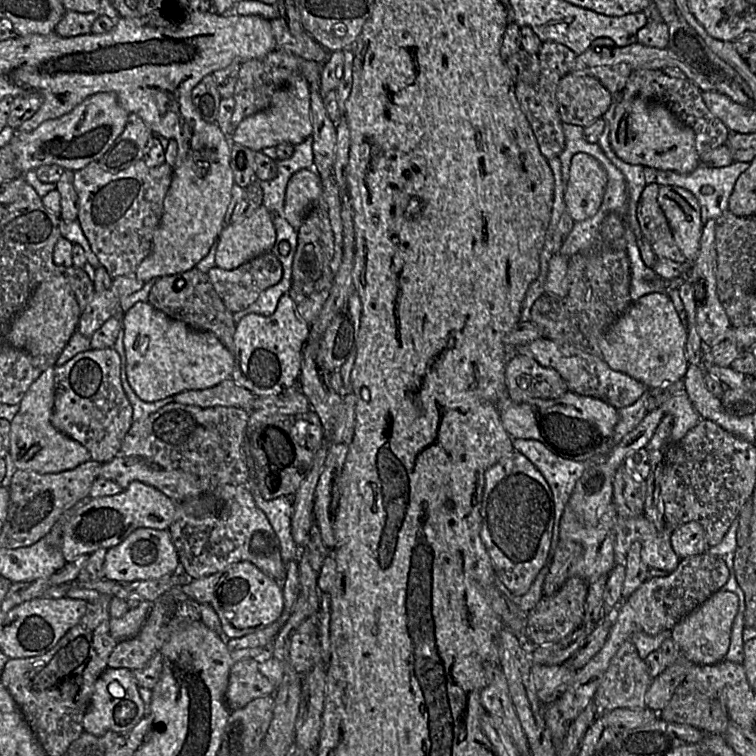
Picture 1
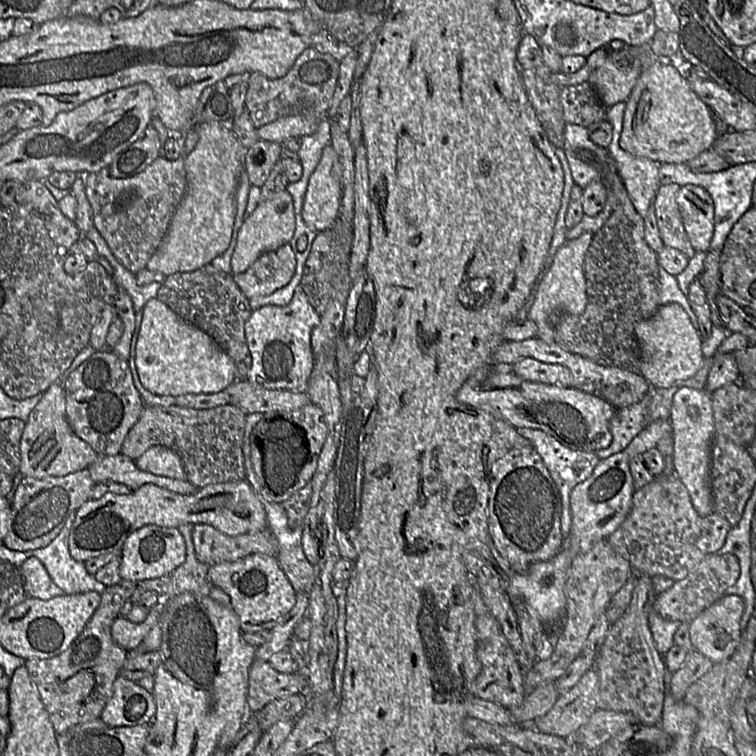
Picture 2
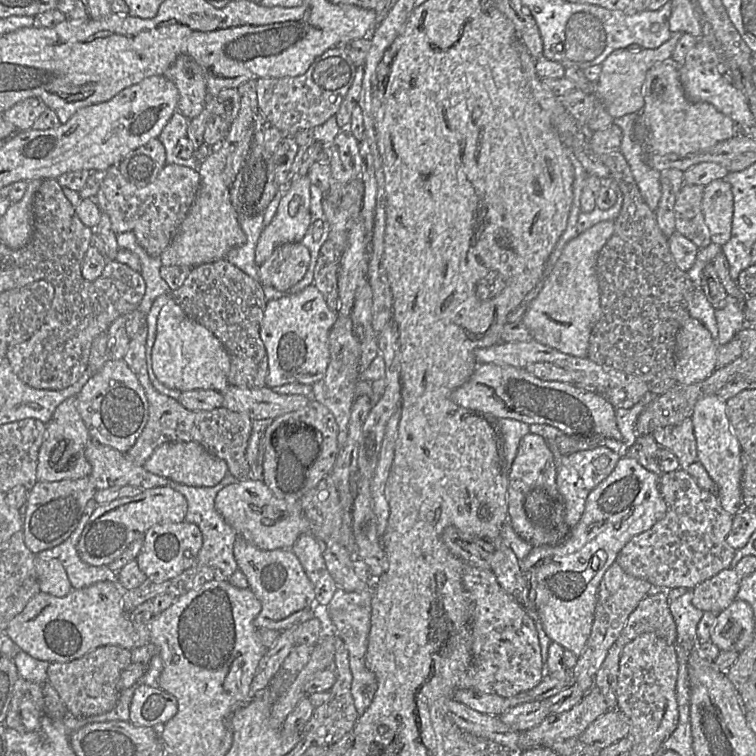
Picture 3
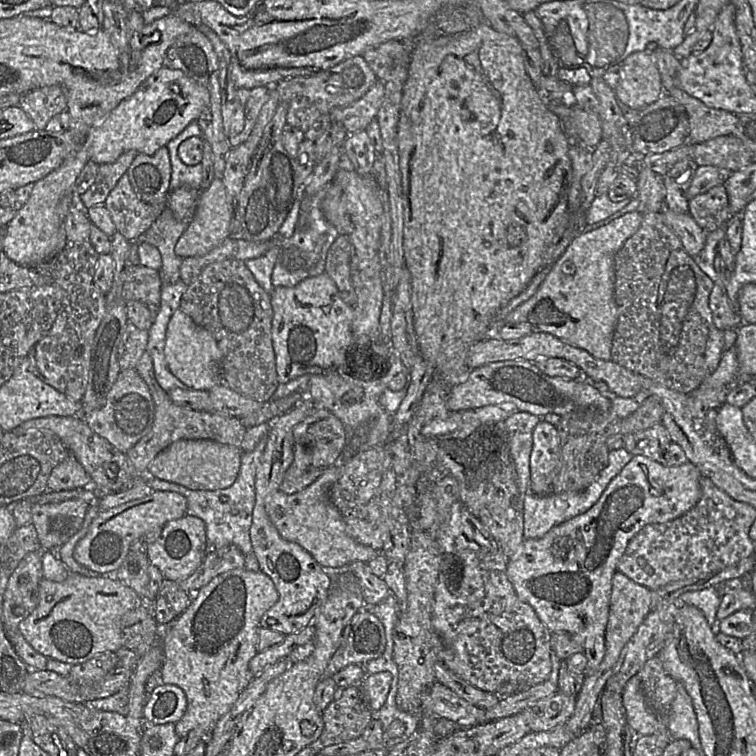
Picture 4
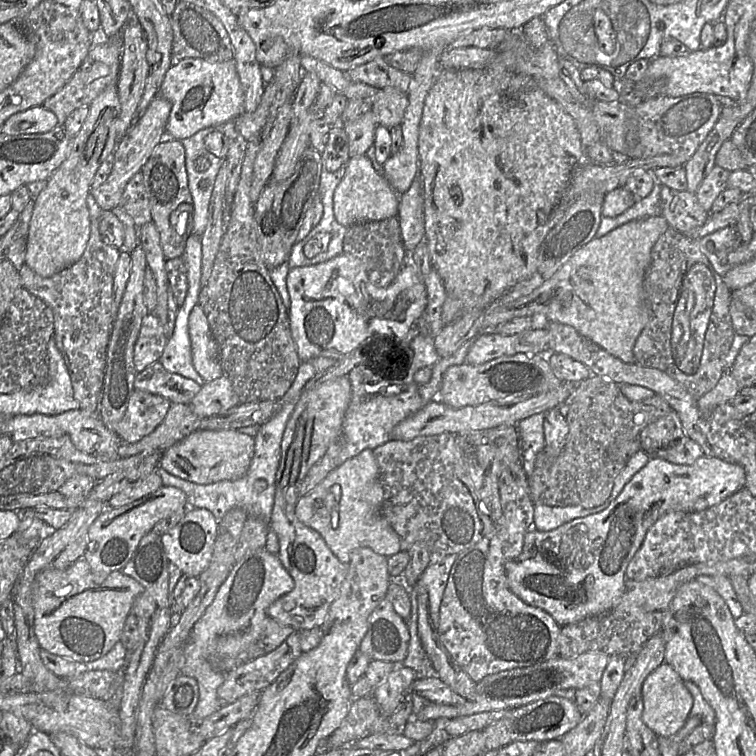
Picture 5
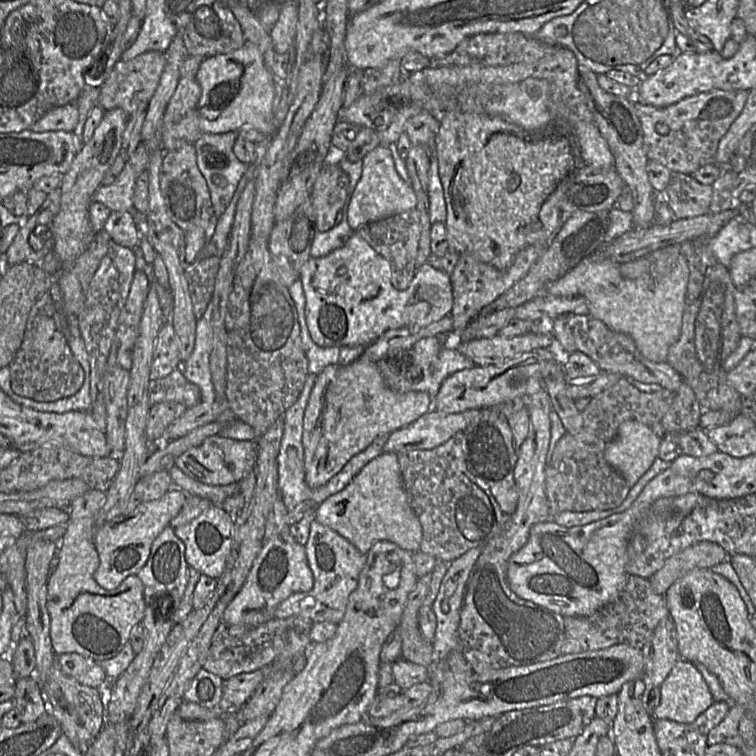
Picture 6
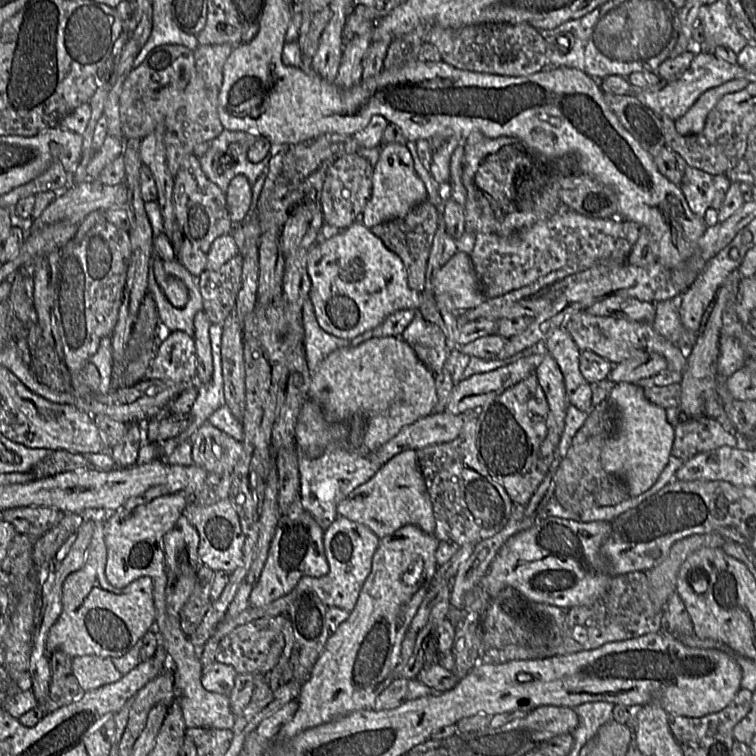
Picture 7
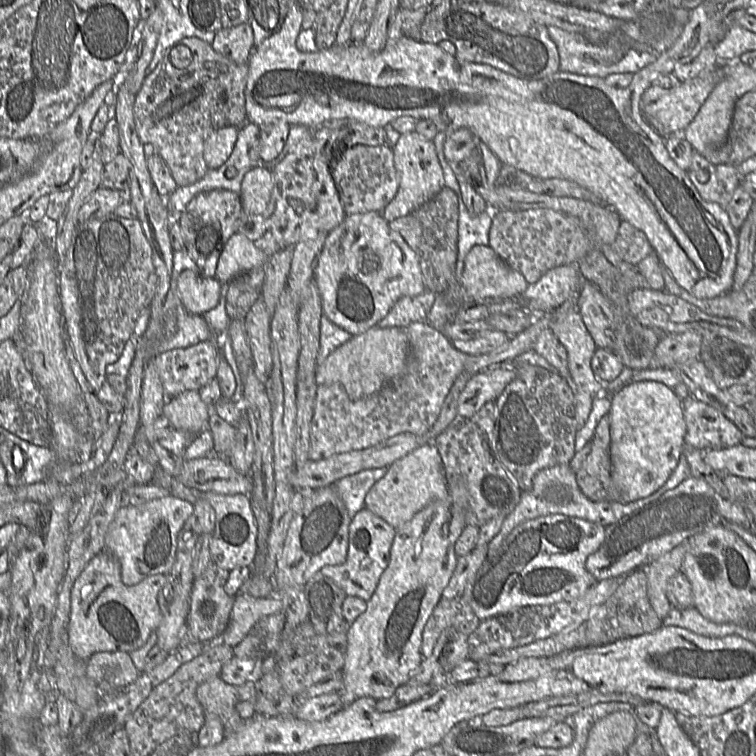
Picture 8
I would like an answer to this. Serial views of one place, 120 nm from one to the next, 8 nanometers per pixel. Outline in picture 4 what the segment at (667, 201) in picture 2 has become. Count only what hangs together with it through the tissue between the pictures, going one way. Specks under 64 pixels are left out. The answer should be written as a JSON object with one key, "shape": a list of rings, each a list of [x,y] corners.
{"shape":[[[723,185],[711,188],[689,200],[688,213],[707,233],[719,228],[717,215],[728,205],[727,190]]]}

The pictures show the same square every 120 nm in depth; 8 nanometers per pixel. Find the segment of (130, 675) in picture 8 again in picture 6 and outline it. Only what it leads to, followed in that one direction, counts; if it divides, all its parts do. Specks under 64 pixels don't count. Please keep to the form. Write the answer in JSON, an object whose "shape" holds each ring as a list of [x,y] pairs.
{"shape":[[[68,653],[56,655],[56,661],[65,675],[85,686],[101,689],[110,684],[104,669],[91,658],[77,653]]]}

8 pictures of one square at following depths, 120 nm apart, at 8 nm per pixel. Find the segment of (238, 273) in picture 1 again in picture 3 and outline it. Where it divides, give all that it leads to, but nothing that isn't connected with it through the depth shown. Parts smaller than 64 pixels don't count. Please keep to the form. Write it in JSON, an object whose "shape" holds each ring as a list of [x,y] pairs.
{"shape":[[[301,242],[282,244],[259,265],[257,279],[263,286],[285,291],[304,277],[310,260],[310,251]]]}

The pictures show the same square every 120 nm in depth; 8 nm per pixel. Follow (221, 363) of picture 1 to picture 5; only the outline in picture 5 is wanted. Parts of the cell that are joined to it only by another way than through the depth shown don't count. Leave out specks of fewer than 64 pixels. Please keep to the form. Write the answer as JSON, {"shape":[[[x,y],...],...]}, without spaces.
{"shape":[[[196,305],[189,314],[188,332],[192,347],[192,361],[206,383],[223,375],[219,347],[215,341],[203,309]]]}

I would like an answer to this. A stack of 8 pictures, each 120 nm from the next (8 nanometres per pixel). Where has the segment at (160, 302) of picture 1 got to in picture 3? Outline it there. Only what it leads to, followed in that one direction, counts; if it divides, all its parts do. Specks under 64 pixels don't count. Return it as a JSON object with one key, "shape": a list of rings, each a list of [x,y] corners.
{"shape":[[[225,259],[193,267],[181,287],[170,292],[186,315],[207,328],[224,346],[230,358],[228,383],[241,388],[266,387],[268,357],[260,337],[268,300],[258,279]]]}

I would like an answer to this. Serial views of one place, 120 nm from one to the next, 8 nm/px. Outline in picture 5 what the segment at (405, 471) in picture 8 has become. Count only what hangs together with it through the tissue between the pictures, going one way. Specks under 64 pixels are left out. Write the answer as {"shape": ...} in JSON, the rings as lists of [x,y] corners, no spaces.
{"shape":[[[366,449],[333,469],[311,492],[299,497],[295,516],[301,523],[317,531],[342,563],[348,564],[352,553],[362,547],[390,557],[402,551],[402,542],[380,514],[383,497],[377,461],[373,450]]]}

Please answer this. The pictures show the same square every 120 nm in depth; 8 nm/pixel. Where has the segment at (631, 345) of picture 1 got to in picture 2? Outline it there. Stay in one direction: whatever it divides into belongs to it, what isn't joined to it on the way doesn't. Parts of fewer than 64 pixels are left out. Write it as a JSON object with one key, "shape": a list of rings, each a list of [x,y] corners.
{"shape":[[[678,303],[661,305],[649,319],[635,325],[635,335],[640,345],[641,363],[637,371],[651,387],[668,388],[676,382],[691,378],[703,366],[703,340],[687,312]]]}

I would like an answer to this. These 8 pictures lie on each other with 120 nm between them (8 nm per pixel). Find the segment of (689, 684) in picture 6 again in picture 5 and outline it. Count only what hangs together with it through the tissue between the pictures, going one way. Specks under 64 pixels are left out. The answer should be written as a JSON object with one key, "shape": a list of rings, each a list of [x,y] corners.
{"shape":[[[667,663],[659,665],[646,677],[640,698],[643,703],[642,719],[657,736],[669,737],[676,734],[691,716],[693,697],[683,679]]]}

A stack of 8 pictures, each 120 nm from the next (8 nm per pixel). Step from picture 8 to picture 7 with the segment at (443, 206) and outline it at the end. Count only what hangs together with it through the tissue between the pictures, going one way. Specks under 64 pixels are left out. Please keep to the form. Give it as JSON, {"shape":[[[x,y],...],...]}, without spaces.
{"shape":[[[428,200],[414,206],[404,215],[389,219],[371,228],[385,246],[397,254],[404,263],[408,285],[411,289],[423,292],[426,287],[426,269],[435,234],[443,221],[442,208],[439,209]]]}

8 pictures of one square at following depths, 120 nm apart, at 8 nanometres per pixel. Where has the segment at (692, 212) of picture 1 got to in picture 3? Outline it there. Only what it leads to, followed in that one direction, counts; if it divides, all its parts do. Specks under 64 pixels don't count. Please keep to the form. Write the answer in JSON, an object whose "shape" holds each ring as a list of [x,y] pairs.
{"shape":[[[718,179],[704,186],[702,212],[711,243],[724,245],[731,237],[734,199],[730,183]]]}

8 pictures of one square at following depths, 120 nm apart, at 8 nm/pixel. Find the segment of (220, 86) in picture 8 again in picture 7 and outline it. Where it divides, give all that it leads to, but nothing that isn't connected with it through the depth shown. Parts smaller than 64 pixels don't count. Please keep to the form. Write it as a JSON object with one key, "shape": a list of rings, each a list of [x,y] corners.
{"shape":[[[163,44],[151,50],[145,60],[134,67],[125,78],[119,98],[120,120],[125,138],[143,139],[157,125],[165,128],[164,146],[170,174],[174,177],[183,158],[194,148],[219,136],[224,127],[218,114],[218,96],[208,92],[205,82],[197,71],[194,50],[181,44]]]}

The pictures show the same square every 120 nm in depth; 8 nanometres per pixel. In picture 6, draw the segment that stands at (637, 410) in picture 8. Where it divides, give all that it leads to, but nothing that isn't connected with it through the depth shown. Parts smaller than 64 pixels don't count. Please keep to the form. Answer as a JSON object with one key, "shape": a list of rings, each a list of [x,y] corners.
{"shape":[[[625,421],[606,447],[604,458],[631,488],[658,458],[661,441],[652,428],[637,421]]]}

